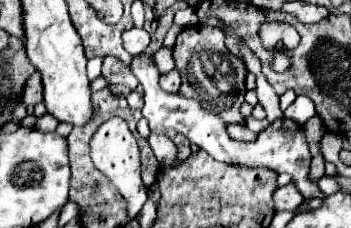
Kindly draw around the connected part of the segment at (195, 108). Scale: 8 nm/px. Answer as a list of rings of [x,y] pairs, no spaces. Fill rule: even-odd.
[[[136,55],[132,59],[130,69],[132,69],[132,73],[136,75],[136,79],[144,87],[142,115],[148,119],[152,133],[166,133],[166,131],[174,129],[174,131],[186,135],[200,149],[204,149],[206,153],[210,153],[216,161],[238,165],[238,167],[266,167],[266,169],[272,169],[276,173],[288,173],[292,177],[292,183],[296,185],[296,189],[304,197],[320,197],[320,189],[308,179],[310,157],[312,155],[310,155],[308,143],[304,139],[304,131],[302,131],[302,127],[298,123],[294,123],[290,119],[280,119],[280,121],[274,121],[272,125],[268,125],[258,135],[258,139],[252,141],[252,143],[234,141],[234,139],[228,137],[224,121],[218,119],[218,115],[204,111],[196,99],[186,99],[186,97],[180,97],[176,93],[170,95],[170,93],[162,91],[160,85],[158,85],[160,73],[154,67],[154,63],[152,63],[150,57]]]

